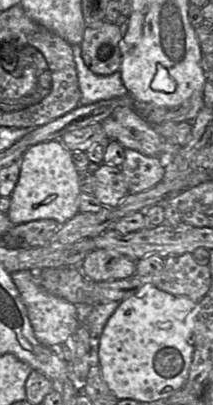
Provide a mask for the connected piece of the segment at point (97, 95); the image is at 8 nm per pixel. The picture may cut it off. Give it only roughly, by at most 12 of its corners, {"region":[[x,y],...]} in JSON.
{"region":[[72,52],[80,105],[129,95],[119,71],[96,75]]}

